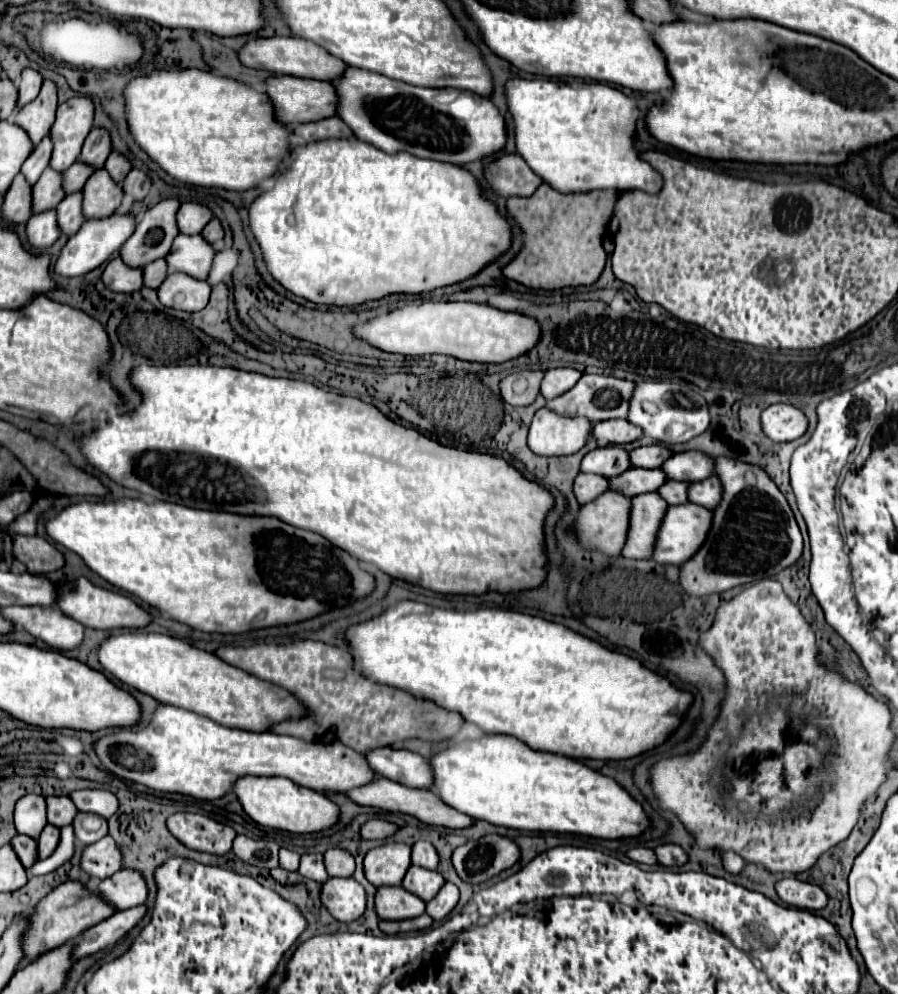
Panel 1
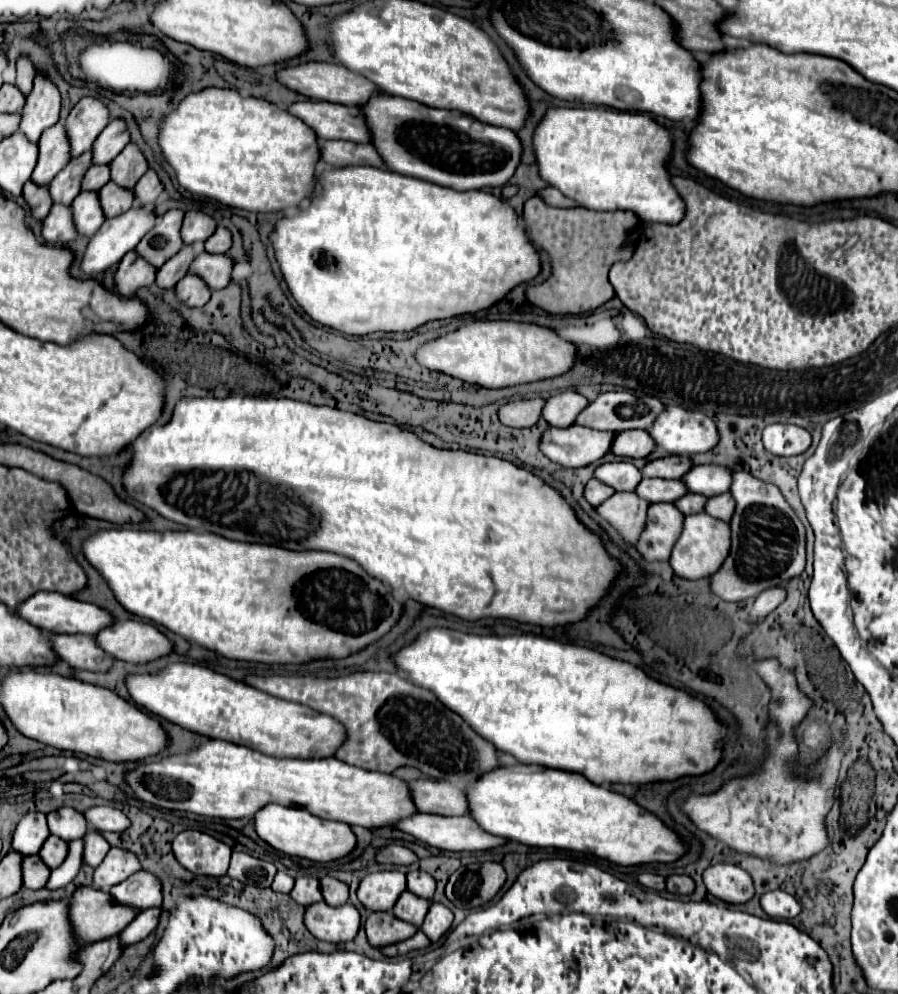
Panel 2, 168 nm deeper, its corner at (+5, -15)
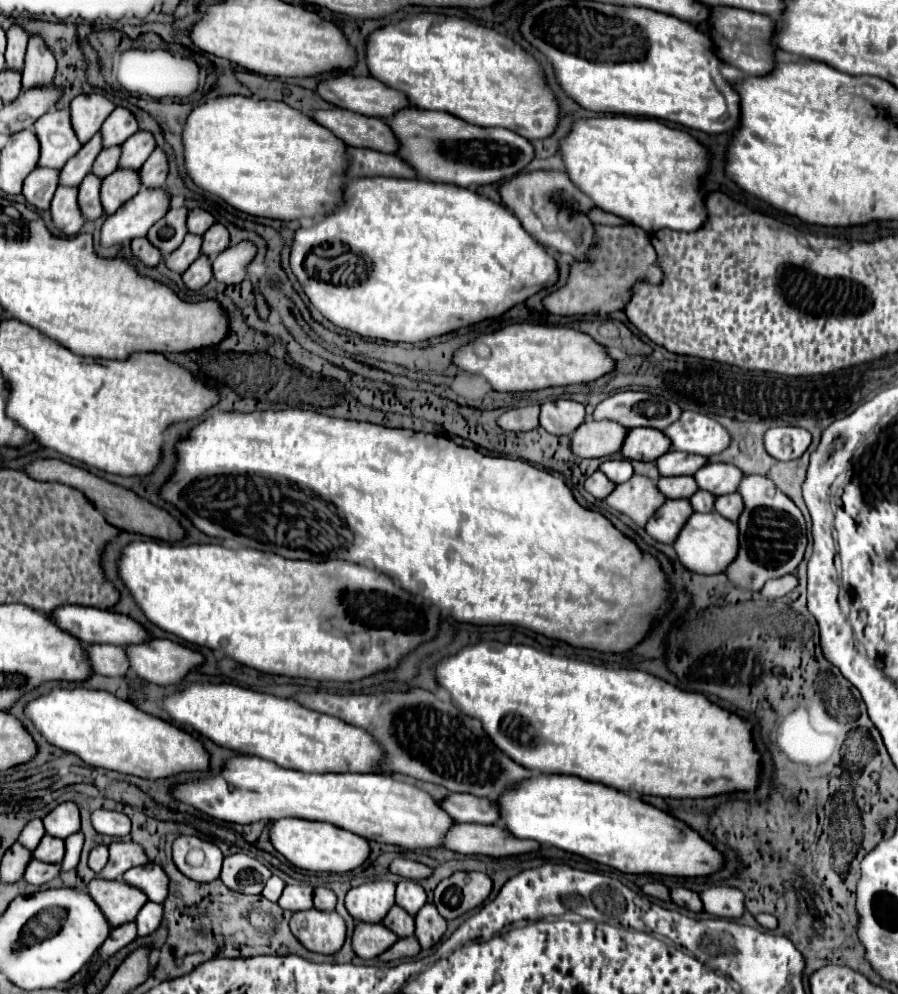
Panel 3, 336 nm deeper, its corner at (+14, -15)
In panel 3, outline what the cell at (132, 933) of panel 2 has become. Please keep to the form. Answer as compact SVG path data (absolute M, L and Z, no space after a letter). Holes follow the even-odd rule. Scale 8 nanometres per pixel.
M146 902L144 908L140 910L140 914L136 916L138 936L148 936L148 934L152 934L152 932L160 926L162 914L164 914L164 906L162 906L162 904Z

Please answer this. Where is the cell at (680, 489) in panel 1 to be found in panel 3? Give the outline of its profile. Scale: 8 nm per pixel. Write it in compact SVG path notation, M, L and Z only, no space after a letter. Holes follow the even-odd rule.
M700 490L694 496L690 496L690 502L692 502L696 512L712 512L714 500L716 500L716 496L712 492L706 492L706 490Z

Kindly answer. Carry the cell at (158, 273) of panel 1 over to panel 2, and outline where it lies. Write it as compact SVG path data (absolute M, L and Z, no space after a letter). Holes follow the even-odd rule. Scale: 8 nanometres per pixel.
M183 246L171 260L165 262L165 266L161 266L157 270L157 278L155 278L155 284L163 290L167 288L173 288L189 270L189 264L193 260L193 248L191 246Z

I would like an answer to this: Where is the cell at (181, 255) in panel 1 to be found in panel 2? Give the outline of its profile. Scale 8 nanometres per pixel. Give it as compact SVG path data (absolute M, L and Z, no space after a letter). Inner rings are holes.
M201 252L193 258L189 274L199 276L209 286L209 290L221 290L231 282L231 266L233 260L225 254Z

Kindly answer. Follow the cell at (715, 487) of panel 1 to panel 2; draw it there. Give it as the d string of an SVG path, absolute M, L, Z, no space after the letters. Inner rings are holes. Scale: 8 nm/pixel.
M719 494L719 496L711 496L705 504L705 512L717 520L723 520L723 522L729 522L731 520L731 514L735 510L735 500L727 494Z

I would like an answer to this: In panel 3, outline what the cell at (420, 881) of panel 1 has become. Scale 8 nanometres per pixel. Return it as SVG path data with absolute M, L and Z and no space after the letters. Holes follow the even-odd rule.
M394 906L386 918L382 920L382 924L392 930L398 938L408 938L408 936L414 936L414 918L406 912L406 910L400 910L398 906Z

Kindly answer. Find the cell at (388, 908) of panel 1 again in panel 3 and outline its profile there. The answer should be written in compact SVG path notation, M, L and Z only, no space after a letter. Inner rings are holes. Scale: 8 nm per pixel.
M358 922L352 934L352 950L356 952L358 958L370 960L386 952L396 940L398 936L392 934L384 924Z

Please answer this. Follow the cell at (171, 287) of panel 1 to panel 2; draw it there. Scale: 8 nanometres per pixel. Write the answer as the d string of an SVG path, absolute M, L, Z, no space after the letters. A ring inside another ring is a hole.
M183 276L181 282L177 282L175 286L175 296L181 304L189 306L189 308L203 308L209 302L211 290L205 288L205 282L199 280L197 276Z

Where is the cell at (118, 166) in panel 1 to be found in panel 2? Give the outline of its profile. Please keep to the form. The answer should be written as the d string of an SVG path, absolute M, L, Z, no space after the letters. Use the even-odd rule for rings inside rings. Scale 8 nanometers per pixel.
M127 144L127 148L109 164L111 180L127 190L133 190L137 180L147 172L147 162L141 150L135 144Z

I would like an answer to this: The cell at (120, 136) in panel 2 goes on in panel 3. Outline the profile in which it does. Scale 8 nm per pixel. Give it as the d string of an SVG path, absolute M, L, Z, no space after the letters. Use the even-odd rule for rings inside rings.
M118 106L102 124L102 136L104 136L104 148L116 146L116 144L124 144L124 140L128 140L128 136L132 136L134 132L138 132L138 122L136 116L128 110Z

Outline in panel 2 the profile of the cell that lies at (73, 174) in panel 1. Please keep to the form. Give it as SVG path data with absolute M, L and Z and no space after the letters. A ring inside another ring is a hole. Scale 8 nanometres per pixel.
M91 166L91 168L87 170L87 174L83 176L81 188L83 188L83 190L97 192L97 190L101 190L107 182L109 182L109 166Z

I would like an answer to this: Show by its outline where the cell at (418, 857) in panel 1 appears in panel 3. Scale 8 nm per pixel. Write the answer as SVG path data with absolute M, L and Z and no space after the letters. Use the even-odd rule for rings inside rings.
M402 880L396 886L396 904L410 912L410 916L416 916L416 912L426 904L426 892L418 882Z

